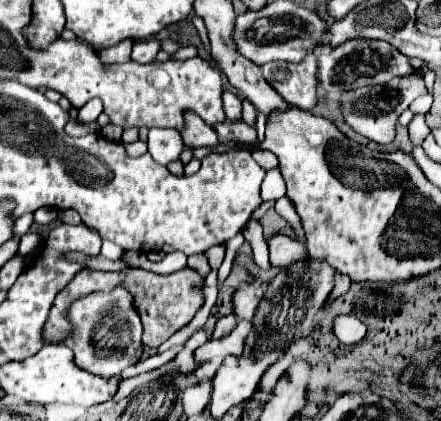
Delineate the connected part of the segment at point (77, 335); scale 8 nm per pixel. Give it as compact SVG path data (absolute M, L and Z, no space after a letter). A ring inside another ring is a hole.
M114 287L112 291L98 291L72 301L68 307L68 321L72 325L70 335L60 341L74 351L74 363L104 379L110 379L130 365L136 365L142 357L142 323L134 307L134 299L124 287ZM124 331L130 331L130 347L124 349Z

